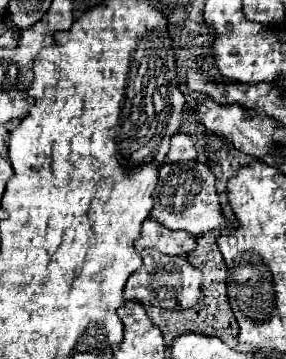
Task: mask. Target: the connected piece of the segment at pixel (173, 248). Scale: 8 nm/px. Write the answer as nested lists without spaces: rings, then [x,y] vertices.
[[[148,218],[142,224],[142,234],[136,240],[134,248],[138,252],[142,252],[146,248],[154,248],[168,256],[180,256],[180,254],[188,254],[196,248],[196,238],[192,238],[188,232],[174,232],[174,230],[166,228],[164,224],[156,222],[154,218]]]

